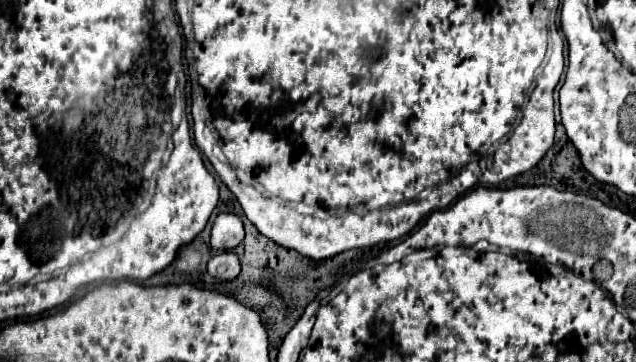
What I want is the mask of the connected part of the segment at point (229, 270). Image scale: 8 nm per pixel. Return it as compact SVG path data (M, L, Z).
M222 252L210 258L208 274L220 280L234 280L240 274L240 260L234 252Z

